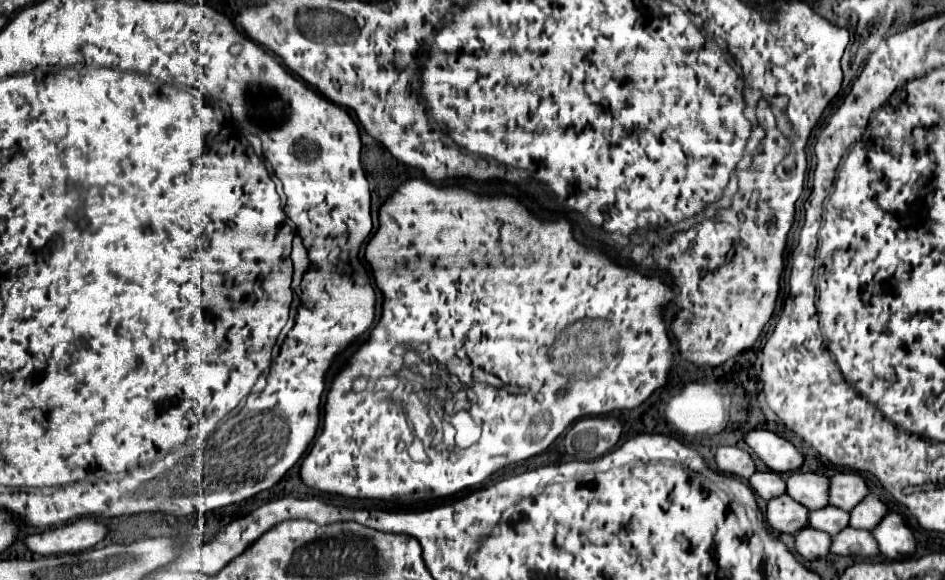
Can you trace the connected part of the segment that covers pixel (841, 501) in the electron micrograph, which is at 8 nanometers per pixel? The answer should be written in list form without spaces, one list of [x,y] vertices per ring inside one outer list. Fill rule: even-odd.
[[[837,472],[829,478],[829,504],[841,510],[851,510],[867,496],[865,480],[855,472]]]

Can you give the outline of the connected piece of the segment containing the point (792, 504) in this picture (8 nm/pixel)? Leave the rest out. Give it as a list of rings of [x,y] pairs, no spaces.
[[[781,494],[767,502],[767,524],[777,532],[795,534],[803,526],[807,526],[809,510],[795,502],[791,496]]]

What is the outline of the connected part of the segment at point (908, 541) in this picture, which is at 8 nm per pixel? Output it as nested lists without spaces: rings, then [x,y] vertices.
[[[887,512],[871,534],[879,546],[879,552],[889,560],[903,560],[915,552],[913,534],[895,512]]]

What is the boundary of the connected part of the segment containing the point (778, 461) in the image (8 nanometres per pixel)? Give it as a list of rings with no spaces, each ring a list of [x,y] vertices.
[[[749,430],[743,440],[773,472],[795,472],[803,464],[803,456],[797,448],[769,430]]]

